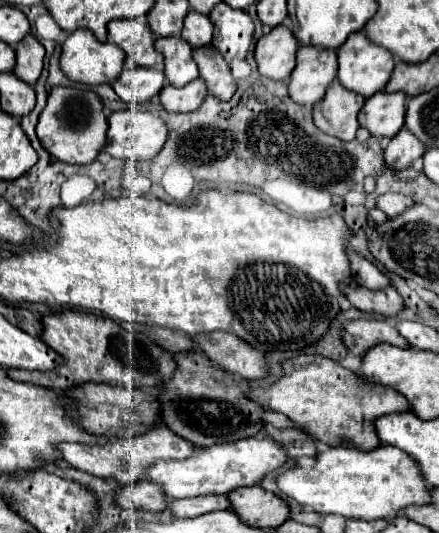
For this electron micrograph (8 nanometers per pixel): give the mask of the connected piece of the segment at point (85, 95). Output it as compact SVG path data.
M54 88L38 118L36 134L40 144L54 158L66 164L92 162L106 142L106 116L102 112L102 100L88 88Z

